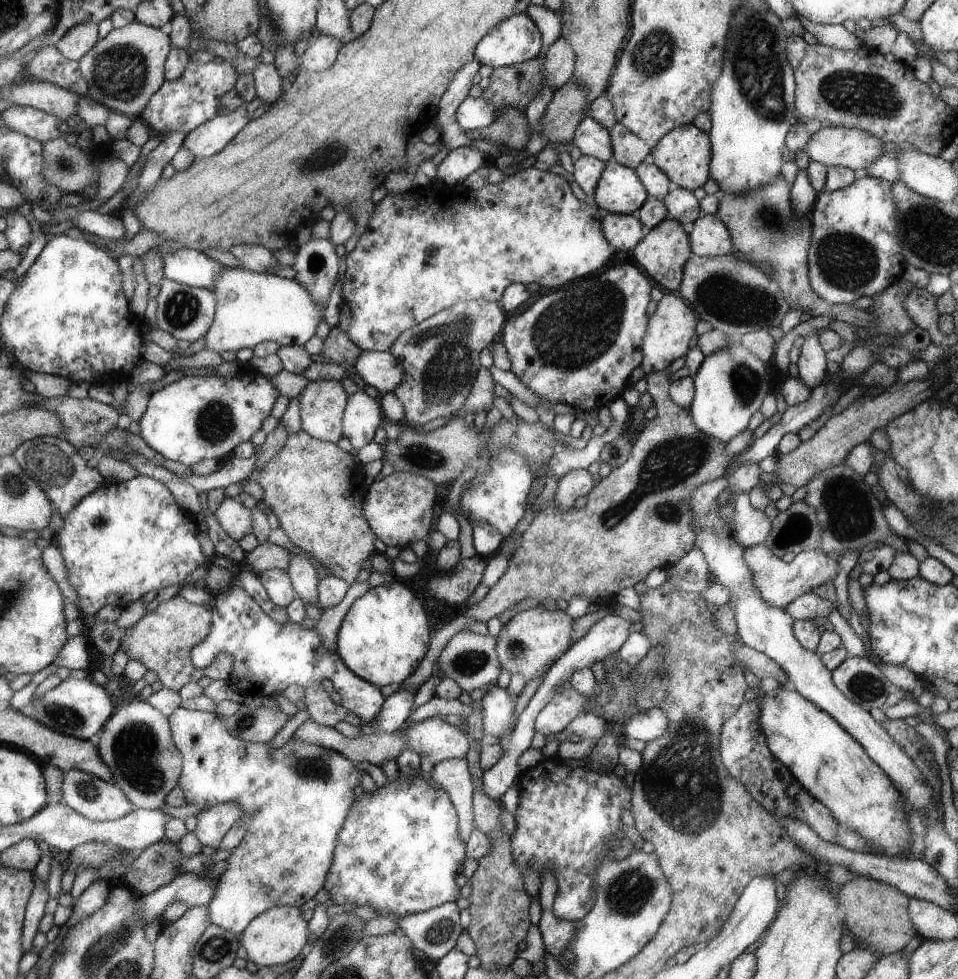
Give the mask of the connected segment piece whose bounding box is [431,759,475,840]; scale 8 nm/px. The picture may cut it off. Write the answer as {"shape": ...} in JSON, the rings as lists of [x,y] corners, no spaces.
{"shape":[[[444,759],[435,763],[431,770],[431,779],[436,781],[438,786],[442,786],[451,801],[455,803],[455,809],[459,813],[460,838],[468,840],[474,832],[475,813],[472,796],[474,794],[474,784],[468,770],[466,759]]]}

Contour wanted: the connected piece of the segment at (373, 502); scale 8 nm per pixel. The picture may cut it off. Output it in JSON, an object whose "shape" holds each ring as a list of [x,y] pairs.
{"shape":[[[396,470],[382,480],[372,482],[364,501],[364,510],[372,530],[386,546],[401,546],[405,549],[417,540],[426,540],[434,518],[436,490],[438,492],[435,485],[426,477]]]}

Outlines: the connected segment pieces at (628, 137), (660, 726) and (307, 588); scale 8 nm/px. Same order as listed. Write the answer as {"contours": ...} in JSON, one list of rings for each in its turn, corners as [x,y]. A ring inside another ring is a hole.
{"contours":[[[[617,122],[609,134],[612,143],[612,159],[626,168],[635,170],[651,153],[648,143],[630,132],[623,124]]],[[[656,707],[632,716],[628,722],[623,723],[621,730],[626,738],[648,743],[660,738],[660,736],[664,736],[664,732],[668,730],[669,722],[669,715],[662,712],[660,707]]],[[[290,551],[290,564],[288,564],[287,572],[297,596],[305,604],[314,604],[322,609],[318,602],[318,573],[311,561],[304,554]]]]}

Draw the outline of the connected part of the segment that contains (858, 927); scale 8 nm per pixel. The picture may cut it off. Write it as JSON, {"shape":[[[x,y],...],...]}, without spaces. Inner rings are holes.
{"shape":[[[855,876],[843,884],[838,896],[848,930],[884,955],[902,950],[916,934],[916,926],[908,914],[908,900],[910,898],[896,886],[866,876]]]}

